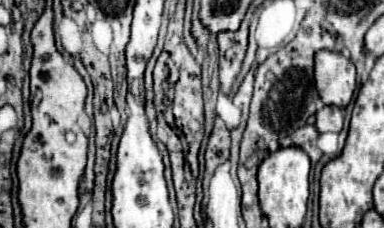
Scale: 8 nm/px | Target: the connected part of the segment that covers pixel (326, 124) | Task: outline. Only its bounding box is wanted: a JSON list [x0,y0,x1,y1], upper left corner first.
[315,107,343,133]

